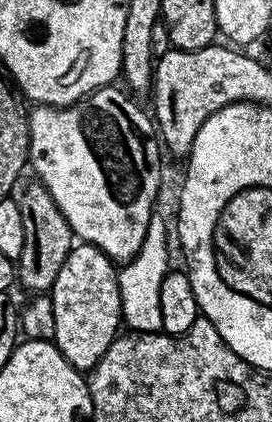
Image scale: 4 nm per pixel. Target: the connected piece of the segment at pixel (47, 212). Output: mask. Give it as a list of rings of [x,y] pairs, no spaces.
[[[31,182],[20,195],[20,203],[22,205],[22,213],[24,214],[24,250],[20,250],[20,258],[16,262],[18,270],[17,283],[23,284],[30,291],[30,294],[46,294],[56,281],[56,274],[64,264],[64,260],[68,258],[70,249],[76,244],[74,231],[68,226],[68,222],[64,218],[64,214],[60,214],[60,210],[56,206],[56,202],[52,198],[52,194],[48,194],[48,190],[44,185]]]

